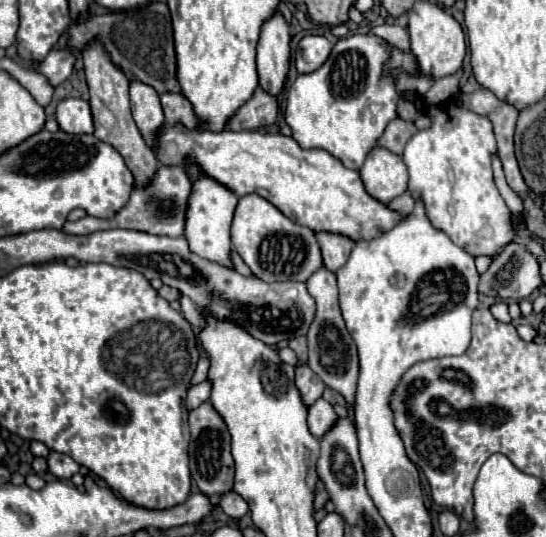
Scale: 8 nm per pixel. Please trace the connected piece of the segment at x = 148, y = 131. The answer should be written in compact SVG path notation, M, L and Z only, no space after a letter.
M131 82L129 96L131 96L133 120L137 122L137 128L143 134L143 138L147 140L147 144L155 150L157 148L157 132L165 124L163 110L159 104L159 94L155 92L155 88L151 88L143 82Z

